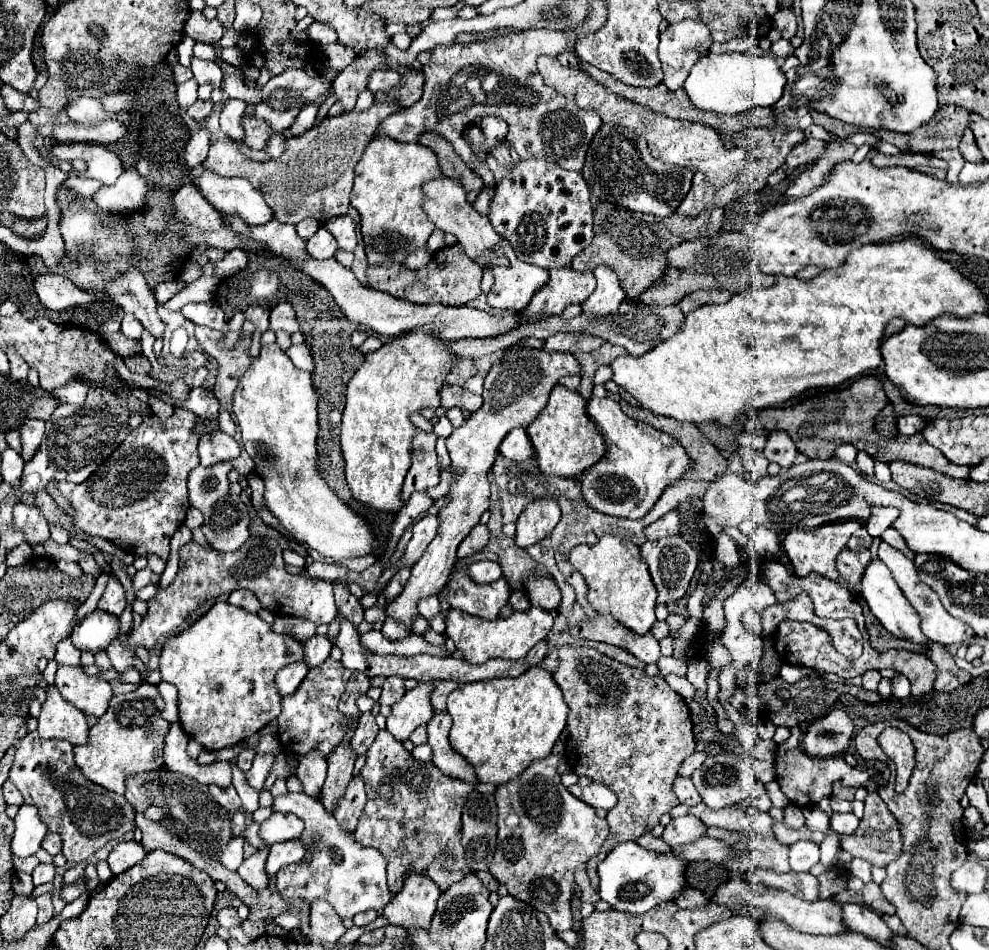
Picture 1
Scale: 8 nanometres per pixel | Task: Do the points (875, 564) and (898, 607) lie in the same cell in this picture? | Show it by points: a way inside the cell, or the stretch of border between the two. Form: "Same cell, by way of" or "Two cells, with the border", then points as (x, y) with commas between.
Same cell, by way of (887, 586)

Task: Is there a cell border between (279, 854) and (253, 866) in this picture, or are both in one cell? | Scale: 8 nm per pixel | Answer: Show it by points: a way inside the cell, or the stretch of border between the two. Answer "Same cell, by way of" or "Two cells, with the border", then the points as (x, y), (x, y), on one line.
Two cells, with the border (269, 846), (269, 855), (265, 864), (266, 873), (269, 876)

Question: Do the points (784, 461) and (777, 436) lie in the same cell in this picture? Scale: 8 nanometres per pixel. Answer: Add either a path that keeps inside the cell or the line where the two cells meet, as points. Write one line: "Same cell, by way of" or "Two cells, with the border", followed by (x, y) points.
Same cell, by way of (785, 459), (792, 449)

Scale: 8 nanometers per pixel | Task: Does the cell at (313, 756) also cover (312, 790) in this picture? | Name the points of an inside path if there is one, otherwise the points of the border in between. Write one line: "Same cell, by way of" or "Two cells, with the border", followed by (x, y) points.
Same cell, by way of (314, 773)

